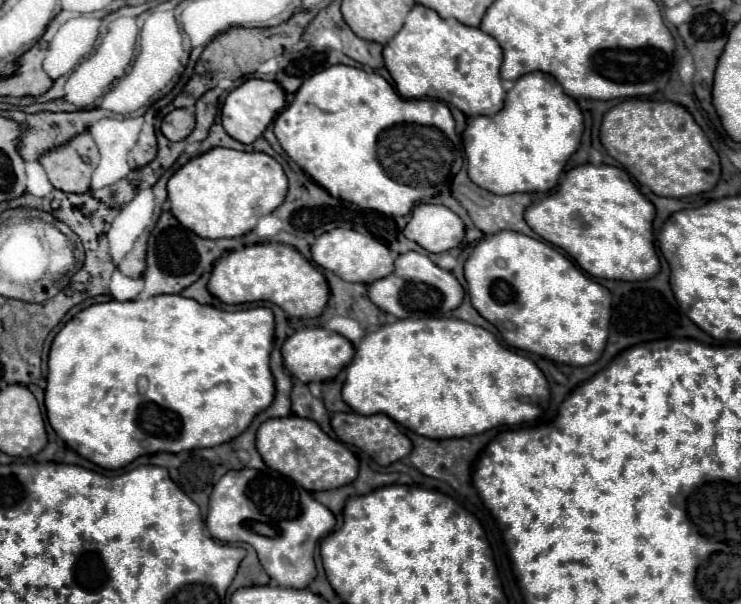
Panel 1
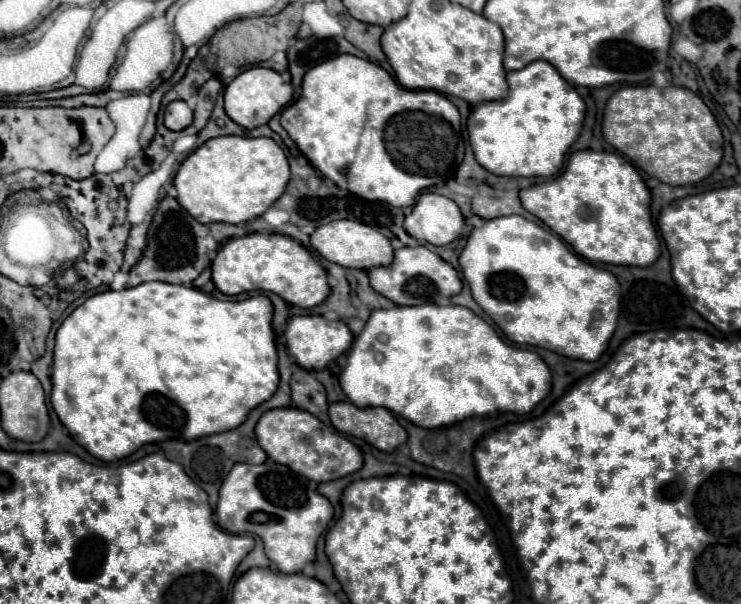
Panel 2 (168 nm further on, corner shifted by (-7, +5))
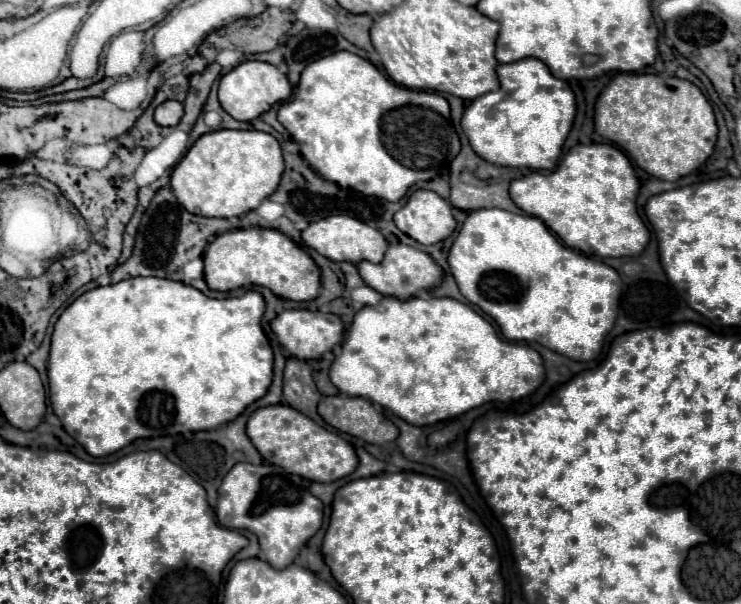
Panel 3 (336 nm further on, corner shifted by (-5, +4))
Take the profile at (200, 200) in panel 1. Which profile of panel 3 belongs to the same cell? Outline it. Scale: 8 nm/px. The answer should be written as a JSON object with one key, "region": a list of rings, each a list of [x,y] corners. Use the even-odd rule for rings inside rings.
{"region":[[[216,130],[200,136],[186,156],[172,172],[170,184],[178,202],[190,210],[190,214],[206,218],[234,218],[250,210],[256,210],[262,200],[274,194],[284,172],[284,158],[278,140],[272,134],[258,130]]]}

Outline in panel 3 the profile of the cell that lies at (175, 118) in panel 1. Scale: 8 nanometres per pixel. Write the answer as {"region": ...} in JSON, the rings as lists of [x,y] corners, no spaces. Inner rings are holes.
{"region":[[[168,100],[164,104],[160,104],[154,112],[154,120],[160,124],[160,126],[168,126],[168,128],[174,128],[180,124],[184,116],[184,106],[176,100]]]}

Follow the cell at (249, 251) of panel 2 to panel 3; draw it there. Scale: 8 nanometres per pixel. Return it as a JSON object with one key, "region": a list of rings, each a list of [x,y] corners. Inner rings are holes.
{"region":[[[272,228],[232,230],[216,236],[204,252],[204,280],[212,290],[220,292],[250,284],[264,286],[276,296],[294,302],[314,300],[320,290],[320,270],[314,260],[286,234]]]}

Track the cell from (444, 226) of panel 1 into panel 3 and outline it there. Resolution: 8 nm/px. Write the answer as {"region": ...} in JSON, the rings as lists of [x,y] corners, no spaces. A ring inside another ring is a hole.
{"region":[[[416,190],[406,206],[394,214],[394,224],[426,246],[446,240],[456,230],[450,202],[430,190]]]}

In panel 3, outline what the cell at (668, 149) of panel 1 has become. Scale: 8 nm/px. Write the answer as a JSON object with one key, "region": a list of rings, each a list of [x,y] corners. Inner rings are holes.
{"region":[[[616,74],[596,102],[594,114],[596,132],[626,152],[644,172],[660,180],[678,180],[698,170],[714,152],[718,140],[718,126],[712,106],[704,94],[688,80],[660,78],[654,74]]]}

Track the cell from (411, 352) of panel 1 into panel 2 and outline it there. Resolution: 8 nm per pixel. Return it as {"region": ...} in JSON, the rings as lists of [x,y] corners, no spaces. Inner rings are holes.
{"region":[[[416,305],[416,307],[392,307],[392,309],[374,309],[362,329],[362,333],[354,339],[350,351],[348,351],[348,363],[340,373],[340,387],[346,393],[346,397],[356,405],[356,407],[384,407],[396,415],[402,415],[404,419],[412,421],[418,427],[426,427],[426,429],[434,429],[434,427],[444,427],[444,425],[452,425],[456,421],[474,417],[474,415],[498,415],[498,413],[530,413],[550,391],[550,369],[546,367],[546,363],[540,359],[538,353],[528,351],[528,349],[520,349],[520,347],[512,347],[506,345],[498,333],[478,315],[474,315],[468,307],[460,307],[460,305]]]}

